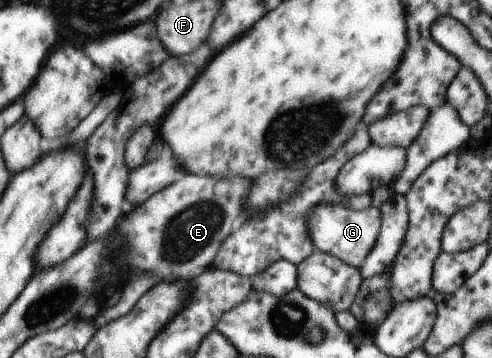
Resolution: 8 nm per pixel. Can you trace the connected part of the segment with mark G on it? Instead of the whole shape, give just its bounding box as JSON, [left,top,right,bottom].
[306,204,381,268]

